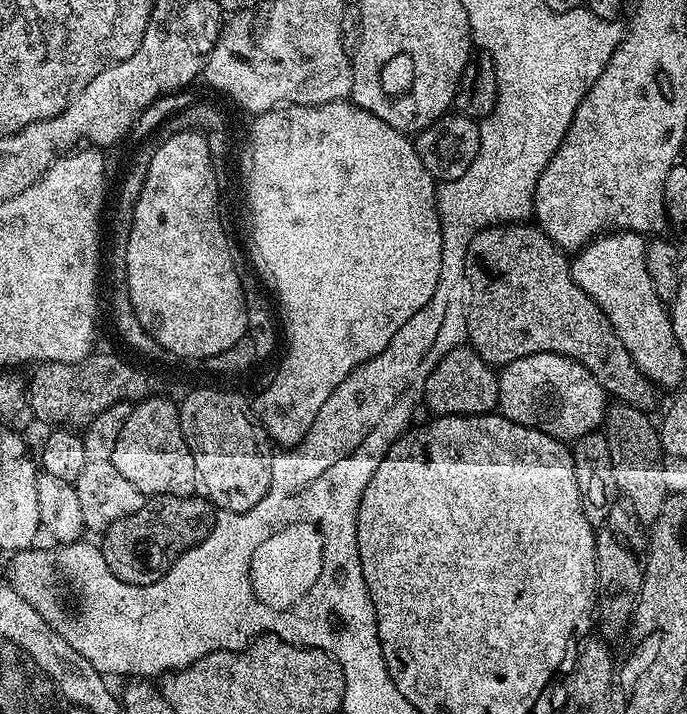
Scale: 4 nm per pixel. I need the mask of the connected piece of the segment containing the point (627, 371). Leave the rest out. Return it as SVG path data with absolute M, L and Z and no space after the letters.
M517 222L515 224L498 224L495 228L483 228L478 235L468 244L466 250L466 258L464 259L464 274L466 277L466 311L468 314L468 331L466 333L467 343L474 349L490 365L503 366L514 362L518 358L526 358L530 354L538 354L539 352L549 352L550 354L558 354L565 356L571 360L576 360L579 364L584 364L586 370L590 370L590 374L594 374L594 378L602 387L605 393L613 401L629 404L635 408L643 408L652 410L656 404L657 385L651 380L646 379L642 374L642 370L638 370L638 366L634 362L634 358L630 358L630 350L626 350L626 346L622 346L622 338L618 338L618 334L614 330L614 326L606 318L606 314L594 302L594 298L590 298L582 290L582 286L578 286L578 282L574 282L572 277L572 265L569 257L566 255L565 249L557 246L550 237L545 236L544 231L532 222Z

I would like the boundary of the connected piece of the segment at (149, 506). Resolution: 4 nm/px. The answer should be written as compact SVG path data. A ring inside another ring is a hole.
M200 494L190 496L149 496L144 501L142 510L114 522L102 534L99 541L102 558L106 558L106 566L110 566L110 574L127 584L146 586L158 582L174 566L174 562L186 550L190 550L206 534L210 534L212 523L215 522L217 513L211 500Z

